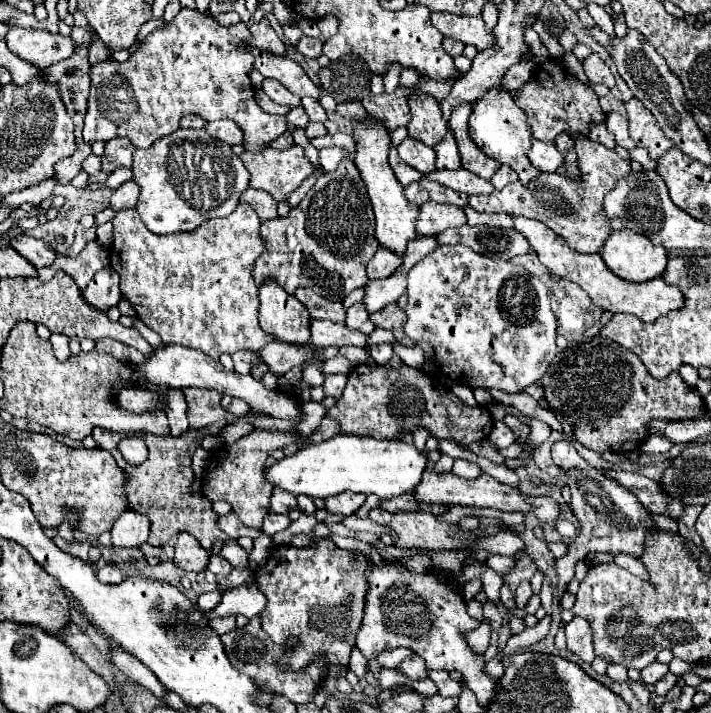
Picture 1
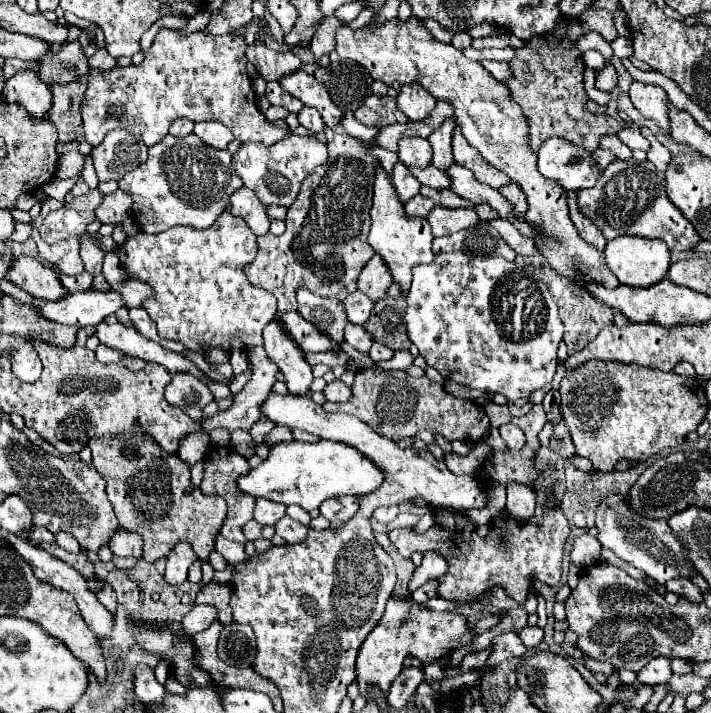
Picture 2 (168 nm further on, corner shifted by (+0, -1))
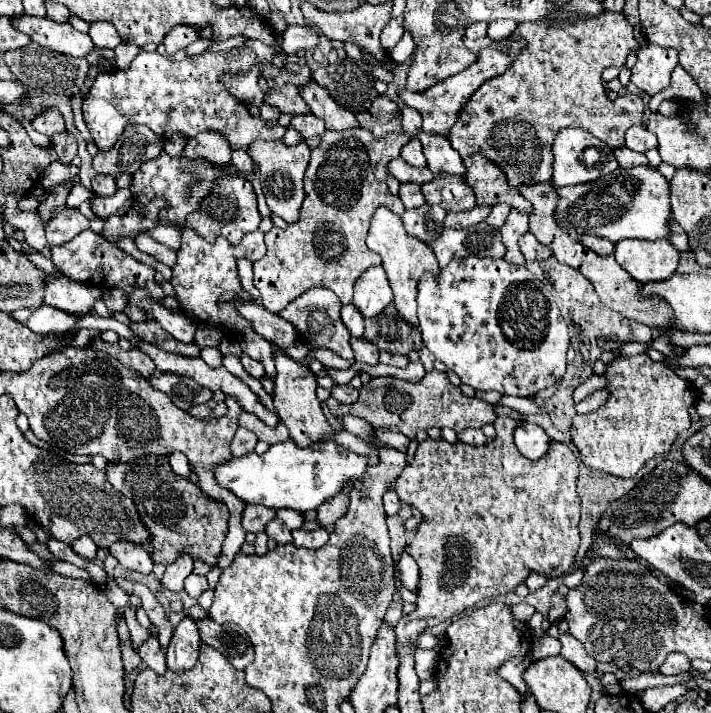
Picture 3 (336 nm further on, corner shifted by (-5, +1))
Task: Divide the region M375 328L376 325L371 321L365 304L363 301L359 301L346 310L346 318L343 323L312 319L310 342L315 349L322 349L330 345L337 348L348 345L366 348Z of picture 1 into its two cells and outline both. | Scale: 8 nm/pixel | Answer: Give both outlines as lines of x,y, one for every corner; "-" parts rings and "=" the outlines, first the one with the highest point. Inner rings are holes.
363,301
354,303
346,310
345,325
348,329
357,329
360,333
371,335
376,328
373,321
371,321
370,313
367,311
=
312,319
310,322
310,342
315,349
333,345
356,346
366,348
370,335
360,333
357,329
348,329
345,323
333,323
329,320

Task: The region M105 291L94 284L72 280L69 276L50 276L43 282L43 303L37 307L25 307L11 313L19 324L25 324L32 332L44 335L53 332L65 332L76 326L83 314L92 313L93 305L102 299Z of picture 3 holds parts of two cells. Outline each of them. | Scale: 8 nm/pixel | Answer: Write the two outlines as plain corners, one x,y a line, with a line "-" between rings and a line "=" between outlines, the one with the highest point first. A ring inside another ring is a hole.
50,276
43,282
43,303
62,309
64,312
86,314
93,312
93,305
98,299
102,299
105,291
94,284
72,280
69,276
=
45,303
37,307
18,309
11,316
38,335
69,331
83,318
83,314
64,312

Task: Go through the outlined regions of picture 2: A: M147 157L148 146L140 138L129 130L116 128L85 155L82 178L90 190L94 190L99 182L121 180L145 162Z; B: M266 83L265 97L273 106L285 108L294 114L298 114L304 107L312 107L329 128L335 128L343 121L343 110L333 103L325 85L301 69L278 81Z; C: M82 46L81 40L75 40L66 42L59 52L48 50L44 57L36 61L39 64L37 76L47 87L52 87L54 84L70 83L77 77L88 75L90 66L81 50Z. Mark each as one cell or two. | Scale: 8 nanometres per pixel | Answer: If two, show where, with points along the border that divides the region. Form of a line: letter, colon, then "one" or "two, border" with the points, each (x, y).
A: two, border (91, 152), (92, 165), (96, 177), (100, 181)
B: two, border (277, 81), (291, 93), (304, 106)
C: one

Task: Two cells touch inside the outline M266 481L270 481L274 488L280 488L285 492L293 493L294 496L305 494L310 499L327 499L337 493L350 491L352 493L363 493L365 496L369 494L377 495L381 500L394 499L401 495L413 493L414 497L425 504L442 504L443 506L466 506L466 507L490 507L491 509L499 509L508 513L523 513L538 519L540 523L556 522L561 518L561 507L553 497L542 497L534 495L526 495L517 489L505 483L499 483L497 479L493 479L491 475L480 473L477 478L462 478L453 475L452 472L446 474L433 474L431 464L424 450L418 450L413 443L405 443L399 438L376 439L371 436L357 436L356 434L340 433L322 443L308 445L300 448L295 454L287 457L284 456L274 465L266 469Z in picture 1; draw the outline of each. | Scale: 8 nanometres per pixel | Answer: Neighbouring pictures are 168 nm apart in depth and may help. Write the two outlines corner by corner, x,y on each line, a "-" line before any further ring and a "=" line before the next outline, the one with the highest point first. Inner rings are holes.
340,433
322,443
300,448
295,454
284,456
266,469
266,481
294,496
305,494
310,499
327,499
337,493
350,491
377,495
381,500
394,499
413,493
431,464
424,450
399,438
376,439
371,436
=
427,468
421,484
413,489
414,497
425,504
442,504
443,506
466,506
466,507
490,507
491,509
499,509
508,513
523,513
538,519
540,523
556,522
561,518
561,507
553,497
542,497
534,495
526,495
517,489
505,483
499,483
497,479
493,479
491,475
480,473
477,478
462,478
453,475
452,472
446,474
433,474
431,468

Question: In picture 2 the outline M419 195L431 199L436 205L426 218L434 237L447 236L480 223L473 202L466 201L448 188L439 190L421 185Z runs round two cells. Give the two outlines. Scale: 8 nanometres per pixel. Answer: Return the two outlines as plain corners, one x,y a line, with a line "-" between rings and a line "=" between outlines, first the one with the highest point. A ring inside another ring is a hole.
421,185
419,195
431,199
436,206
443,206
445,208
474,207
473,202
466,201
465,198
461,198
458,194
452,192
452,190
448,190
448,188
439,190
438,188
429,188
429,186
=
435,206
426,219
431,226
434,237
447,236
458,232
458,230
472,228
480,223
474,207
452,209

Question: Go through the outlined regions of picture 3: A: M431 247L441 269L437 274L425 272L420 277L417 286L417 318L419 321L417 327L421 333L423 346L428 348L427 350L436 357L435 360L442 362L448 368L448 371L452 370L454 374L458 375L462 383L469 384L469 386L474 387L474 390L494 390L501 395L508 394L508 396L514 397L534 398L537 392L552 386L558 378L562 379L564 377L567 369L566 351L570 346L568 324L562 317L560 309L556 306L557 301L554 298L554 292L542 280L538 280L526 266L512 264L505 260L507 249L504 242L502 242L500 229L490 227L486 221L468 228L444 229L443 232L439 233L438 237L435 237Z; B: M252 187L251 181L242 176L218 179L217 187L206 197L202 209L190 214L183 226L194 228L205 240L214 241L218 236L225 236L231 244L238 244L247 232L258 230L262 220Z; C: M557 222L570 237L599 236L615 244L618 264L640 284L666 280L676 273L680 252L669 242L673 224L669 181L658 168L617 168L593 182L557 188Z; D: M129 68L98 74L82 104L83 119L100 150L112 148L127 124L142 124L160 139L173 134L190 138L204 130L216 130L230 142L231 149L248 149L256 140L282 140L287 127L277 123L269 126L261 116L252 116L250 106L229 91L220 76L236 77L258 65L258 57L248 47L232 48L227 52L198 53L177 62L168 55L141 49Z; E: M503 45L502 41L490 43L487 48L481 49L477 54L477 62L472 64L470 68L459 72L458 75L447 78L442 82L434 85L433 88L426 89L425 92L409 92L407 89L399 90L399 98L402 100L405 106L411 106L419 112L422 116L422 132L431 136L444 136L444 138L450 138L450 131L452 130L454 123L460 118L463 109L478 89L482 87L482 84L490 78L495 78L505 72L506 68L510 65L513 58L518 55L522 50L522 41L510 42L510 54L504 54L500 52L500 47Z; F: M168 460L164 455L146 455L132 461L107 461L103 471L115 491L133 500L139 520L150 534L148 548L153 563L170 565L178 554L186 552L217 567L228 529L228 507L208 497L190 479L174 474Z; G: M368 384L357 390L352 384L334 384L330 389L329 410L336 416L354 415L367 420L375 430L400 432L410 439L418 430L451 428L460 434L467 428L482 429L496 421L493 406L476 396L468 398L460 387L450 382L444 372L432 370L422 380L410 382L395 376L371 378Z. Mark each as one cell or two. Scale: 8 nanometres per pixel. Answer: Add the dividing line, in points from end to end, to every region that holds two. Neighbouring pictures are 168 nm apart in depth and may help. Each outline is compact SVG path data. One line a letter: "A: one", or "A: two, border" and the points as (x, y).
A: two, border (504, 258), (469, 255), (454, 258), (441, 269)
B: one
C: two, border (668, 240), (662, 238), (653, 240), (626, 238), (620, 239), (615, 244)
D: one
E: one
F: one
G: two, border (359, 390), (357, 398), (351, 403), (342, 403), (330, 397)

